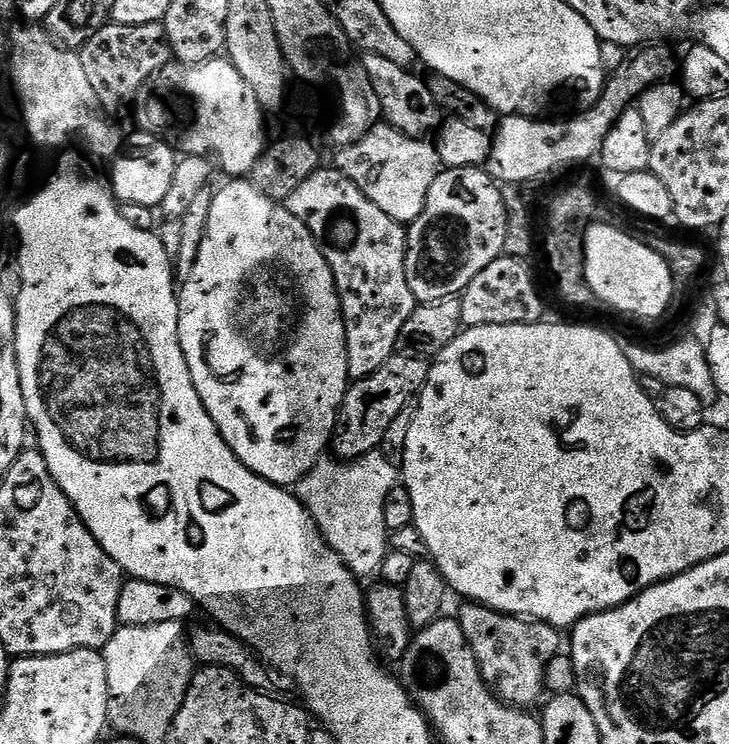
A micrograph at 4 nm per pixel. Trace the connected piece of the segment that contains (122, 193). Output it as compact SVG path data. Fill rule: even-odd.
M136 130L132 137L127 137L126 147L110 164L110 187L112 195L120 204L146 206L156 210L163 200L167 201L171 197L178 155L176 156L175 150L163 140L164 138L163 135L143 130Z

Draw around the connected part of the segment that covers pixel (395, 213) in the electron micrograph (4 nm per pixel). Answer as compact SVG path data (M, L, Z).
M384 122L369 127L360 140L341 147L335 154L334 164L339 172L350 178L350 182L354 182L354 186L358 186L358 190L378 206L378 210L401 226L407 226L418 218L426 204L426 194L442 170L435 143L408 136Z

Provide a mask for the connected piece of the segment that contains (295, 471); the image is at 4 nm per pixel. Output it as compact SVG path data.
M232 178L225 188L215 189L210 206L210 218L194 262L190 278L183 281L179 289L180 309L178 310L178 338L186 366L190 366L190 378L194 378L194 390L202 398L202 406L210 414L214 426L220 432L230 450L254 474L266 478L271 484L294 486L325 455L336 426L336 415L340 413L340 403L348 392L348 355L346 354L346 330L344 315L340 312L340 296L330 266L324 257L324 249L316 243L308 227L294 214L288 212L283 203L271 200L261 190L255 188L248 178Z

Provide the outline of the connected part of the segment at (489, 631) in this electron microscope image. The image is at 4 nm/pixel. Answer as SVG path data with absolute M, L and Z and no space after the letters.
M461 603L458 619L466 642L474 650L484 683L513 706L532 706L540 695L545 695L544 671L550 658L561 651L561 633L552 625L522 616L508 616L484 604Z

